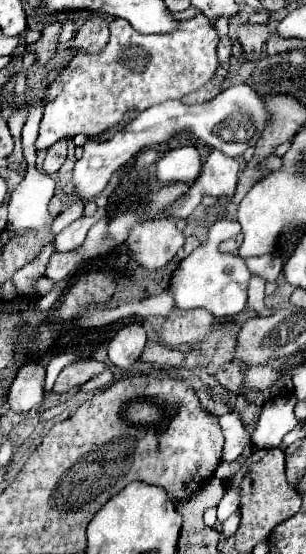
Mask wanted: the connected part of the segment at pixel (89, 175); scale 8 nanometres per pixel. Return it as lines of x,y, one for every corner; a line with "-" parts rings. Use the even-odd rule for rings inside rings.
231,84
229,88
219,92
213,100
199,106
185,106
179,100
167,100
167,102
155,104
145,112
141,112
129,126
117,132
109,142
93,142
93,140
85,142
83,156
77,160
73,170
77,198
89,200
99,196
115,170
131,162
139,152
167,144
171,138
181,134
187,134
191,142
201,140
207,146
217,148
231,158
241,156
247,148
257,144
257,140
261,138
263,130
271,120
273,116
265,108
263,98
253,94
253,88
247,84

